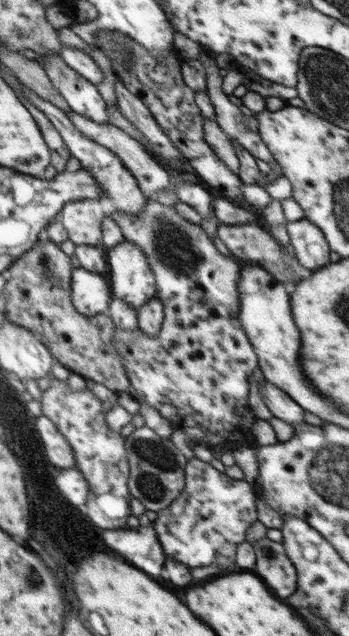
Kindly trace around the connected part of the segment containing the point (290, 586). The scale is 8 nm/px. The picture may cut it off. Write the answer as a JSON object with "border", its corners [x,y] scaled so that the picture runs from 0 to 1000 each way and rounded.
{"border":[[[762,843],[725,857],[734,871],[731,899],[771,925],[782,925],[794,937],[834,937],[851,928],[854,903],[845,903],[845,888],[819,873],[814,858]]]}

